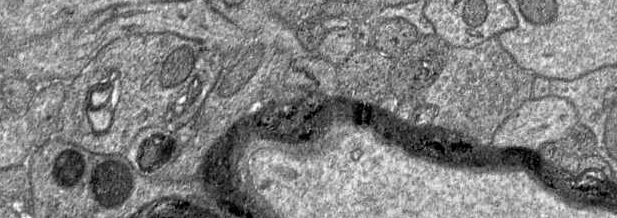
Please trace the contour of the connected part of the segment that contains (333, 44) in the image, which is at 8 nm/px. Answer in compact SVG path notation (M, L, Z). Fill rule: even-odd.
M341 28L326 31L315 54L338 66L357 49L358 43L351 28Z

